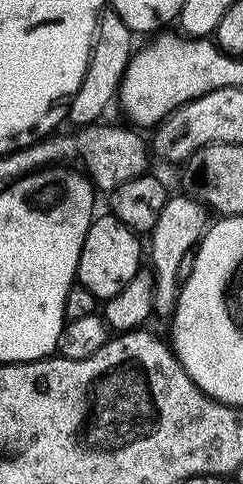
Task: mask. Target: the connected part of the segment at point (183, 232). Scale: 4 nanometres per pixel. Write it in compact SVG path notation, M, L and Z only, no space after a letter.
M174 193L167 204L163 204L163 212L159 212L159 220L155 220L155 228L147 238L147 262L153 276L153 309L158 315L172 315L173 307L177 305L181 261L190 257L191 251L205 237L205 231L211 222L202 203L196 198L190 198L188 193L180 193Z

